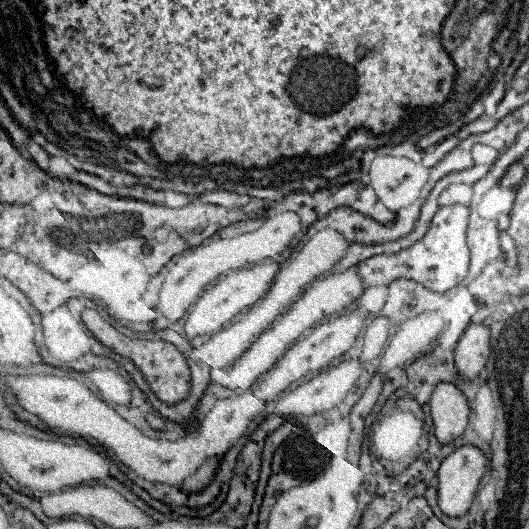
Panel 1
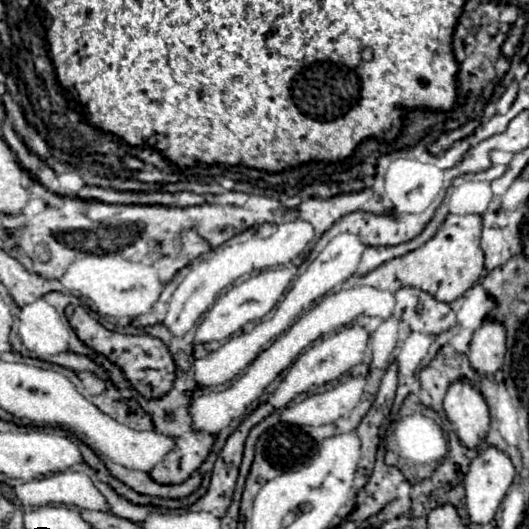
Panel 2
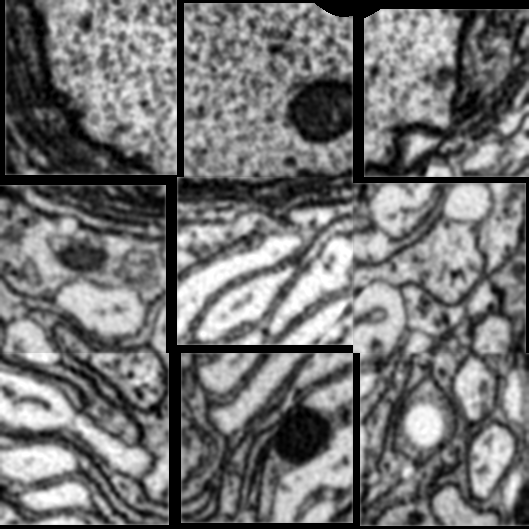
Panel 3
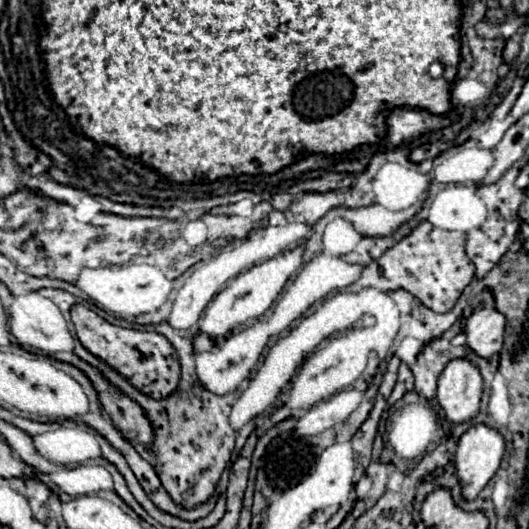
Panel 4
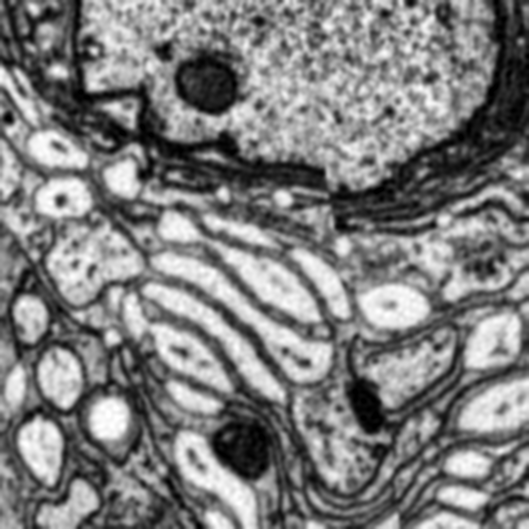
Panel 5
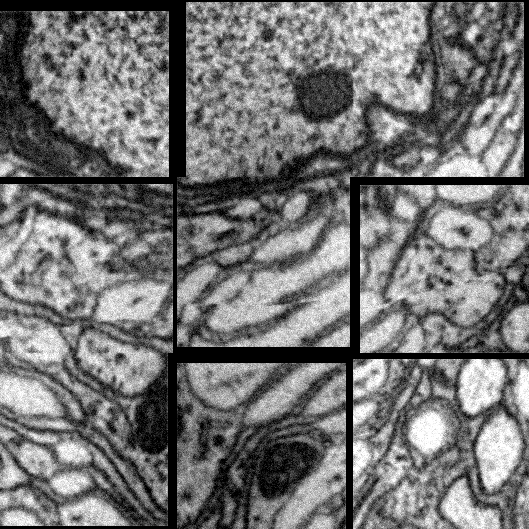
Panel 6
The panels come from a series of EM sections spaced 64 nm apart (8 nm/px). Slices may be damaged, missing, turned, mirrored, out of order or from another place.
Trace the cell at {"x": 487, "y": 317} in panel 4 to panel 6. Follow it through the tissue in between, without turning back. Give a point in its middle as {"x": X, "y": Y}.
{"x": 521, "y": 325}

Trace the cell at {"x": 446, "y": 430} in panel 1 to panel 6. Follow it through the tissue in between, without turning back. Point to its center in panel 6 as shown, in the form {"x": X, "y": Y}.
{"x": 482, "y": 378}

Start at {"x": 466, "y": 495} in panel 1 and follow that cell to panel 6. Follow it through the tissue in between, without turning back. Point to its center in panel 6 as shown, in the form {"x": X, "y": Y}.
{"x": 499, "y": 448}

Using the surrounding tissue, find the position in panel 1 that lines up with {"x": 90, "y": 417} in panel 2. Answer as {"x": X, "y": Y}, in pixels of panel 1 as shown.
{"x": 112, "y": 427}

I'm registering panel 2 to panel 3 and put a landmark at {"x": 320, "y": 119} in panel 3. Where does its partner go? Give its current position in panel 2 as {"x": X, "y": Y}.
{"x": 318, "y": 101}

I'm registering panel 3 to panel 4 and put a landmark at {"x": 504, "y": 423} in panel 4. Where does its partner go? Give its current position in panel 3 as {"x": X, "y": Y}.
{"x": 521, "y": 416}

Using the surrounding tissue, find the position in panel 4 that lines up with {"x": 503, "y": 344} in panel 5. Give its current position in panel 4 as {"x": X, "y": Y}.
{"x": 26, "y": 327}

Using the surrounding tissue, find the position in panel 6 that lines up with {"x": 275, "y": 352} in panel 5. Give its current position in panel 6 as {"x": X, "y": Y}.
{"x": 251, "y": 378}

